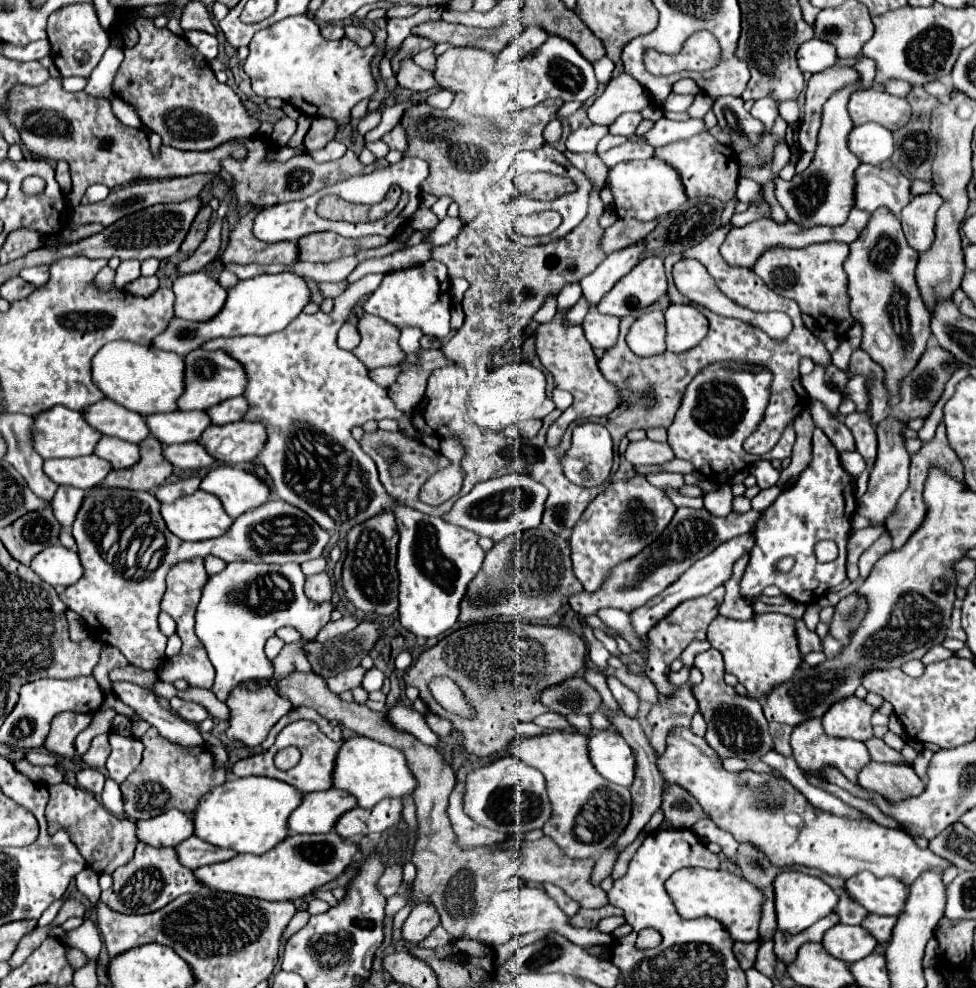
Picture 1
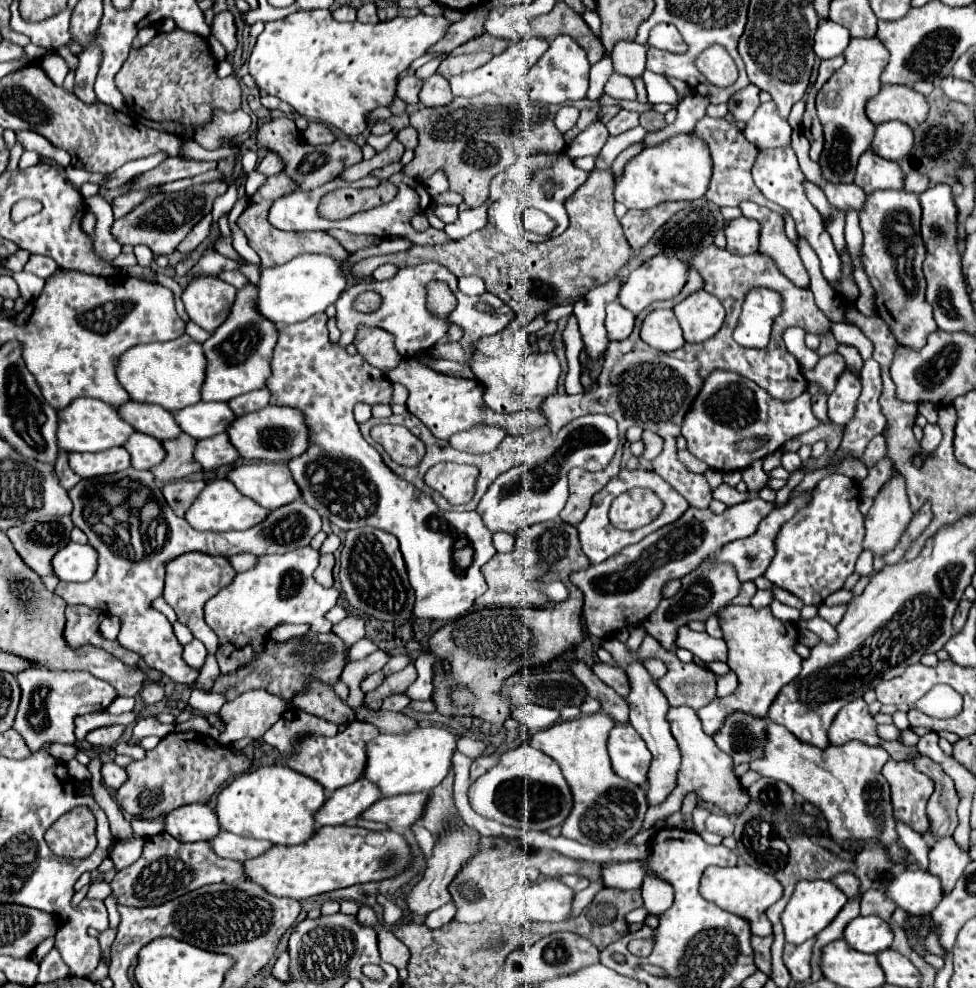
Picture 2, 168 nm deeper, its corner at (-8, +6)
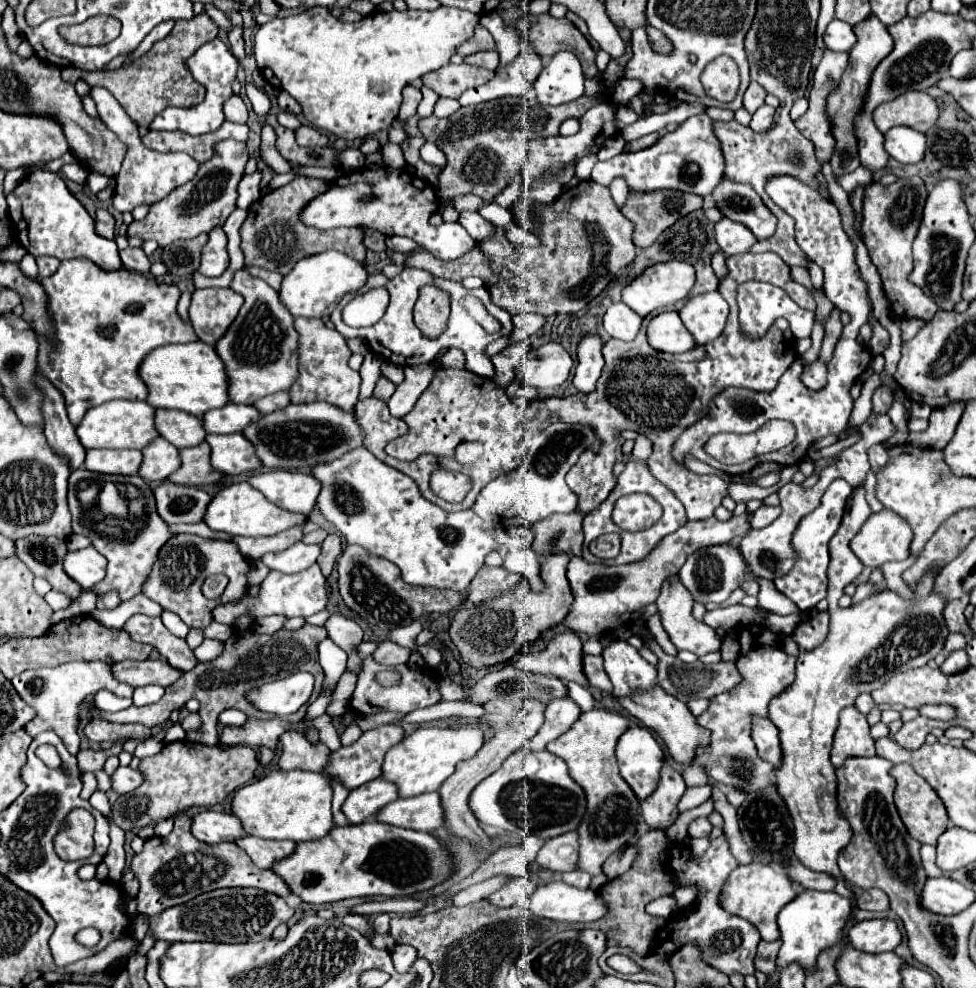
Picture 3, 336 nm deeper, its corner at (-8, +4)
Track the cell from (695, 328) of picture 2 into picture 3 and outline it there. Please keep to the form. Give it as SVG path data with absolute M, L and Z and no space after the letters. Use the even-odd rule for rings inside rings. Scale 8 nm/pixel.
M706 292L686 302L680 310L680 318L696 344L708 344L716 340L726 326L728 302L720 292Z

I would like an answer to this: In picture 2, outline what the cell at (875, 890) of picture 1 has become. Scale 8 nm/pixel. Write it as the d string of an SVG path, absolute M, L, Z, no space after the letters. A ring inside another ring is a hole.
M920 868L894 872L884 886L884 894L914 916L928 916L944 898L940 880Z

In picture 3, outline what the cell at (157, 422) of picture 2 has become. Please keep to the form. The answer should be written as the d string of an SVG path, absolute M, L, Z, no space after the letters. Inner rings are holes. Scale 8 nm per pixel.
M156 410L156 428L160 430L160 436L180 450L198 446L208 434L202 418L182 410Z

